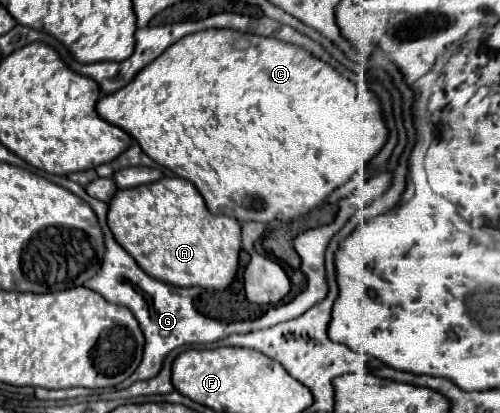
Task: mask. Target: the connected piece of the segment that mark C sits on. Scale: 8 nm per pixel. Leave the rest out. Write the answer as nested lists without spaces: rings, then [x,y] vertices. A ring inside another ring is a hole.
[[[229,28],[203,30],[203,32],[195,32],[195,34],[181,38],[179,42],[169,46],[165,50],[165,54],[155,58],[153,64],[143,68],[123,90],[117,90],[115,94],[109,94],[109,96],[101,96],[97,100],[95,110],[103,120],[107,120],[113,126],[119,126],[129,136],[133,136],[139,142],[141,150],[151,160],[169,168],[175,176],[193,182],[195,188],[199,190],[199,194],[203,196],[211,214],[225,214],[239,222],[263,222],[263,224],[273,222],[273,220],[289,222],[297,216],[311,212],[313,208],[321,206],[335,188],[339,188],[353,174],[357,174],[361,170],[361,166],[365,164],[365,160],[371,160],[383,148],[383,144],[387,140],[387,128],[379,114],[379,102],[369,90],[365,94],[361,94],[361,98],[359,98],[359,92],[351,80],[343,78],[329,64],[317,60],[315,56],[311,56],[309,52],[305,52],[299,46],[293,46],[293,44],[287,44],[287,42],[281,42],[275,38],[263,38],[263,36],[255,36],[255,34],[235,32]]]

